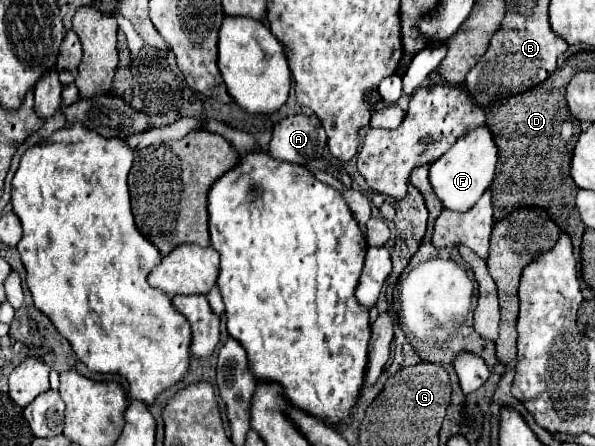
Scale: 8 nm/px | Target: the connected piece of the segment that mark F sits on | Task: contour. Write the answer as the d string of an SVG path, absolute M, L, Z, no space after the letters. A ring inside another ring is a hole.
M479 127L479 131L471 131L463 139L457 139L457 143L429 167L429 183L445 209L465 213L491 185L495 175L495 163L497 147L493 143L493 135L487 127Z

